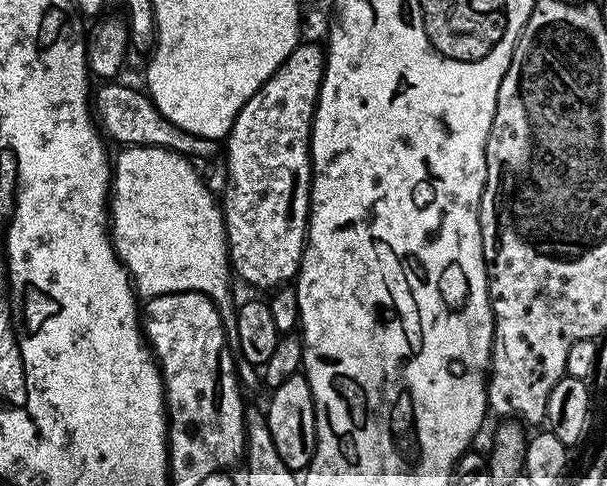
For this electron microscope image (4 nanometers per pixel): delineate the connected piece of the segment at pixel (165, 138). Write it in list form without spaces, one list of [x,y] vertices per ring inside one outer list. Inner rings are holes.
[[[106,81],[102,88],[95,90],[92,95],[92,114],[107,140],[122,143],[123,148],[128,147],[163,147],[169,151],[177,151],[179,155],[198,159],[219,158],[220,143],[217,139],[200,137],[172,125],[168,117],[158,112],[158,106],[150,100],[145,90],[137,91],[134,87],[125,87],[119,81]]]

